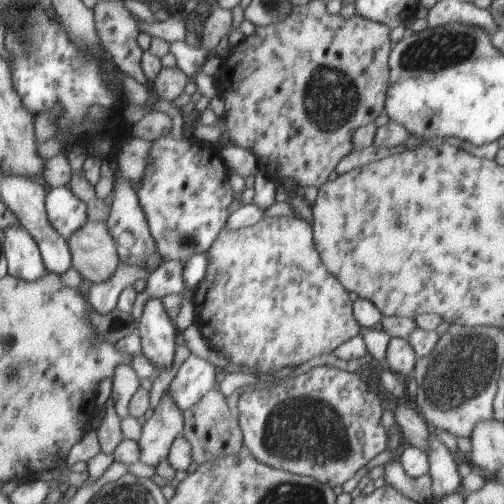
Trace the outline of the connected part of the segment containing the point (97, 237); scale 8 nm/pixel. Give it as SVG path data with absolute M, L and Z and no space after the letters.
M87 220L68 238L72 265L92 284L108 280L120 266L118 253L106 221Z

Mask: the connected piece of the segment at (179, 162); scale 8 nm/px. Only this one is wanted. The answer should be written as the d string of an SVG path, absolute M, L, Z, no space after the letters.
M167 134L152 141L147 155L144 174L140 177L142 184L137 197L146 216L150 234L155 240L158 254L164 262L185 260L196 254L202 254L216 241L224 226L228 226L228 218L236 212L240 194L232 188L232 168L228 168L222 160L221 150L196 137L175 139Z

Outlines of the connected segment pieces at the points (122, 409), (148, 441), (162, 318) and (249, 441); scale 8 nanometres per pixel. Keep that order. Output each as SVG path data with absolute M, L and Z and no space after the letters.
M120 364L112 374L112 391L109 400L121 419L129 416L128 406L136 391L143 385L130 365Z
M161 396L160 402L153 409L152 416L141 426L141 435L138 440L140 447L140 462L157 468L158 464L167 458L173 440L183 432L183 412L176 406L170 396Z
M150 298L139 320L138 335L142 353L156 368L162 372L171 368L174 362L174 346L176 346L176 328L168 318L167 310L161 298Z
M323 365L280 384L274 383L274 386L260 390L252 388L239 395L235 415L242 429L243 445L248 448L252 458L266 466L312 477L334 488L342 486L386 449L388 437L382 424L384 404L355 372Z

